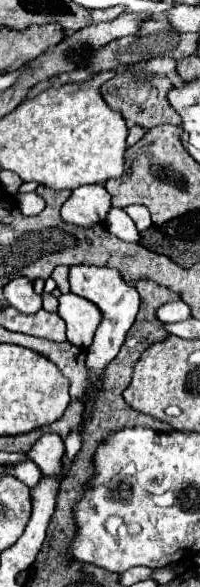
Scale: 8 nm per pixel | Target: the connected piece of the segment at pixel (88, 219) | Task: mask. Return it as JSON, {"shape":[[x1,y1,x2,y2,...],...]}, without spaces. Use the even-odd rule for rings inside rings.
{"shape":[[101,184,79,186,71,192,65,206,61,208,62,219,67,224,91,228,107,218,111,208,111,196]]}

